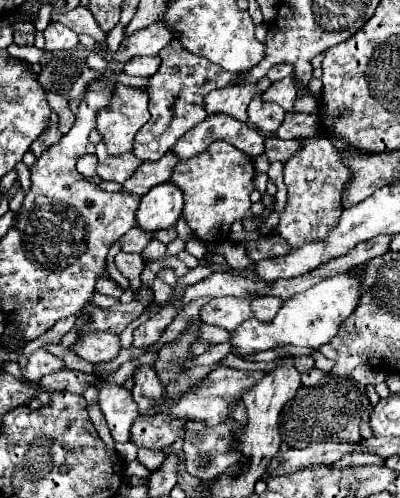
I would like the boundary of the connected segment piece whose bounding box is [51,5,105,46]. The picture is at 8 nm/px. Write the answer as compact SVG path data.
M79 5L67 12L55 12L52 21L58 21L79 34L88 34L97 42L97 46L105 46L105 32L101 30L91 12Z

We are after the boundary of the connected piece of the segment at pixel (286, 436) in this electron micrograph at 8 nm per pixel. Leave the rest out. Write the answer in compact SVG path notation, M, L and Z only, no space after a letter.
M325 376L317 388L315 386L299 386L297 394L283 406L279 428L281 438L291 448L305 448L311 442L359 442L359 422L361 414L369 410L369 398L365 394L365 386L355 382L353 378Z

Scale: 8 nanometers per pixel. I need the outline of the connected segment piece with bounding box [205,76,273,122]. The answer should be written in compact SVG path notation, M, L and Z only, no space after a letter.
M265 76L255 84L227 86L227 88L209 92L205 98L207 114L227 114L227 116L233 116L235 120L247 122L247 104L251 102L253 96L263 94L271 84L273 82Z

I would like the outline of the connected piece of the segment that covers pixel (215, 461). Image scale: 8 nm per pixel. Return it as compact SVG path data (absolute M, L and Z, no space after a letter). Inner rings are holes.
M227 418L219 426L187 422L183 438L185 470L203 482L211 480L211 476L219 476L219 472L239 460L239 456L231 452L231 432L242 428L233 418Z

